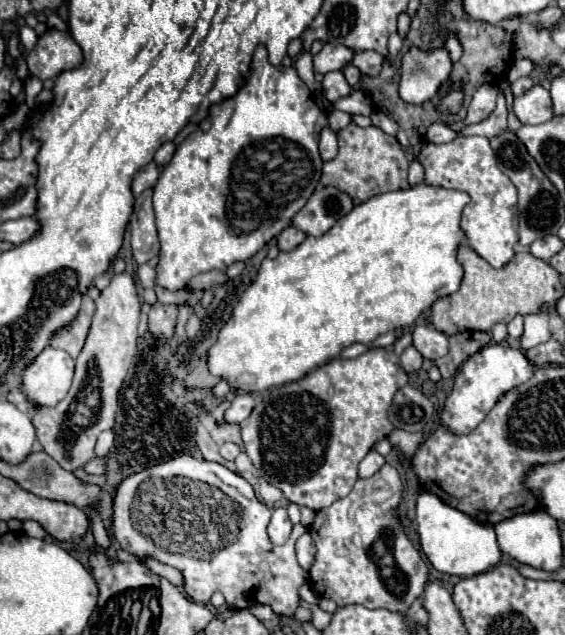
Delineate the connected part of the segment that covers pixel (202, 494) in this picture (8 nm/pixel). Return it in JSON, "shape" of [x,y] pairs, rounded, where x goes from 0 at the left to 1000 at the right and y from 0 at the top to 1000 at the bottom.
{"shape":[[[320,717],[296,729],[235,745],[211,761],[200,783],[196,836],[211,861],[250,883],[271,877],[317,896],[327,909],[327,934],[349,950],[366,950],[381,931],[391,931],[402,956],[409,959],[437,959],[444,953],[469,950],[490,969],[515,972],[529,953],[526,931],[536,918],[543,918],[543,899],[529,893],[522,877],[522,852],[543,833],[536,827],[522,827],[512,852],[490,861],[480,858],[473,843],[476,814],[480,802],[455,789],[444,764],[430,751],[388,729]]]}

